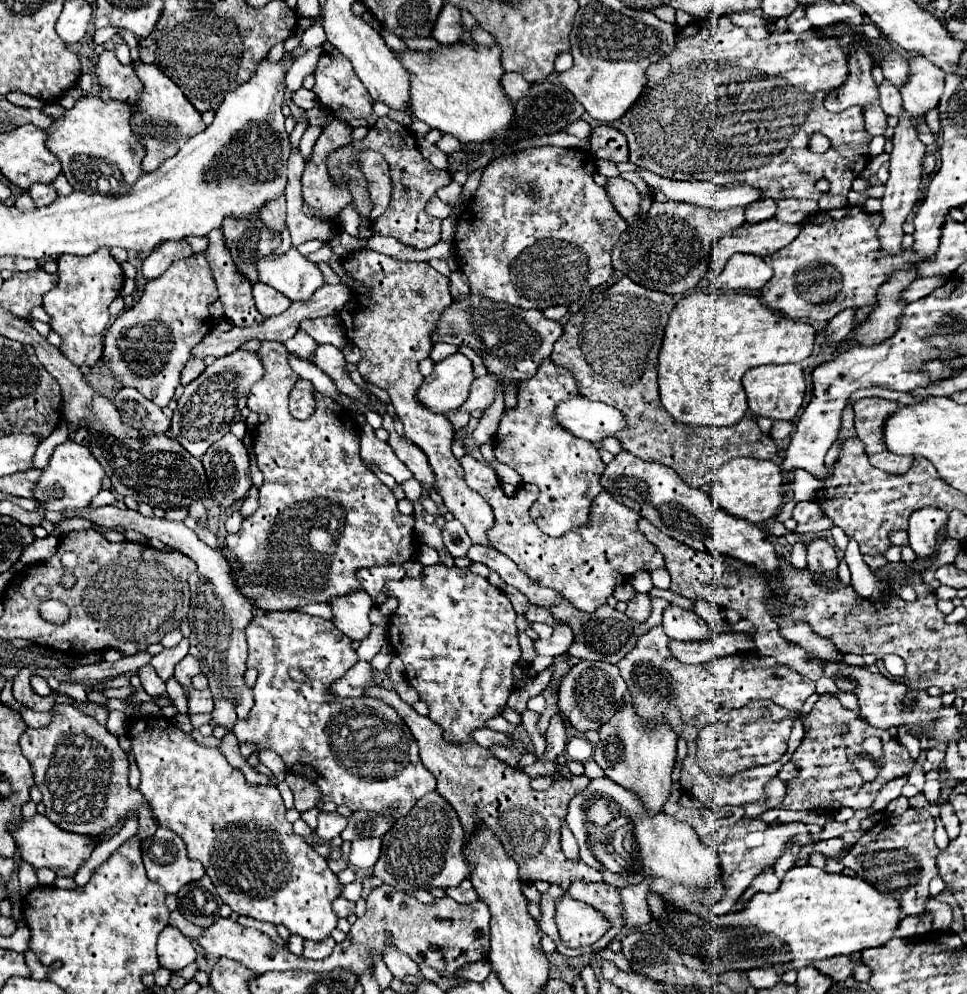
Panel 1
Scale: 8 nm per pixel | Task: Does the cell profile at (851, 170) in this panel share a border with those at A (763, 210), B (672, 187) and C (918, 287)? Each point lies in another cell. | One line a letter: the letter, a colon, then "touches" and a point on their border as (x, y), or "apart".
A: touches (769, 197)
B: touches (701, 180)
C: apart

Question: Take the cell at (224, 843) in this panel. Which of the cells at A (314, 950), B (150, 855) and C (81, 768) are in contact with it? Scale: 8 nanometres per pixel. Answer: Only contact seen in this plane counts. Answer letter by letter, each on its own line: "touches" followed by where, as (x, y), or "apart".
A: touches (316, 940)
B: touches (185, 847)
C: touches (142, 794)

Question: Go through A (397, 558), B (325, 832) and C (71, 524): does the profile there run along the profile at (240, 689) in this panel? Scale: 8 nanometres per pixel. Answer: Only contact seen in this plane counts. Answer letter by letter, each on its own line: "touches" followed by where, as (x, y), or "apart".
A: touches (239, 591)
B: apart
C: touches (83, 517)

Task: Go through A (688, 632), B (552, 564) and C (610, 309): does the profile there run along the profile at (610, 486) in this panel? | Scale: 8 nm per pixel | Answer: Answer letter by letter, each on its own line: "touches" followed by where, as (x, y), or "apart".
A: apart
B: touches (622, 503)
C: touches (664, 465)

